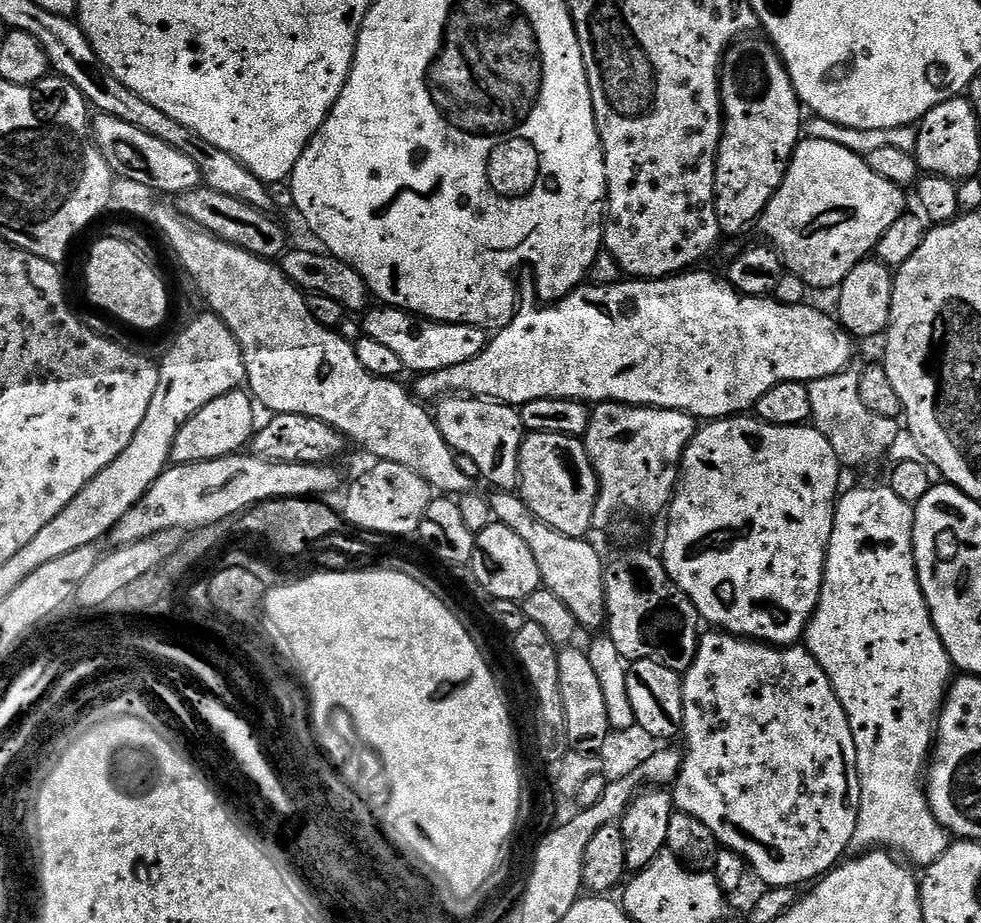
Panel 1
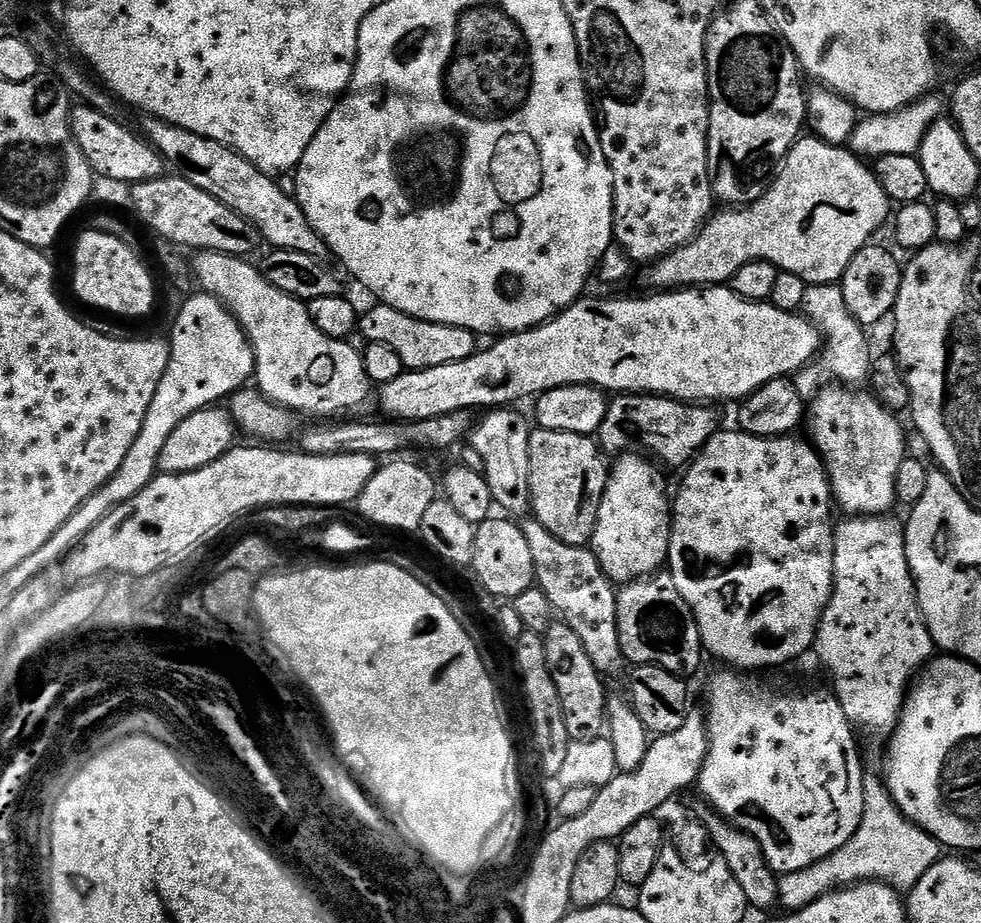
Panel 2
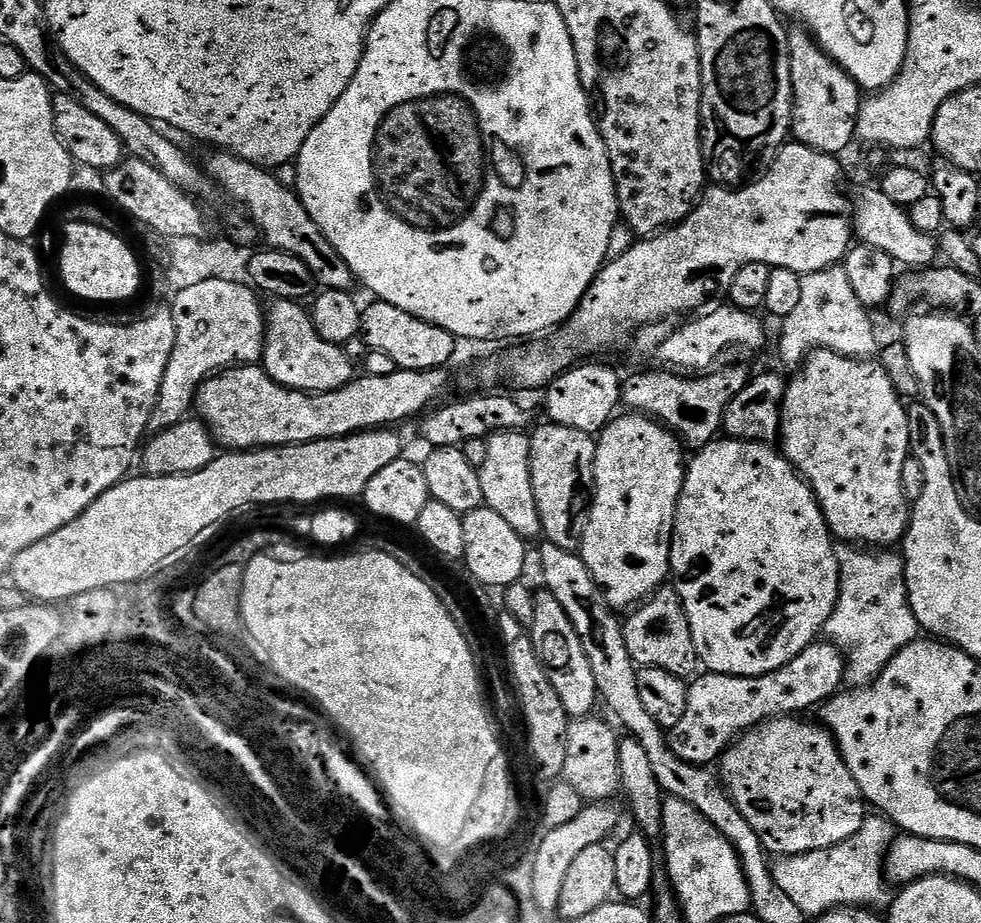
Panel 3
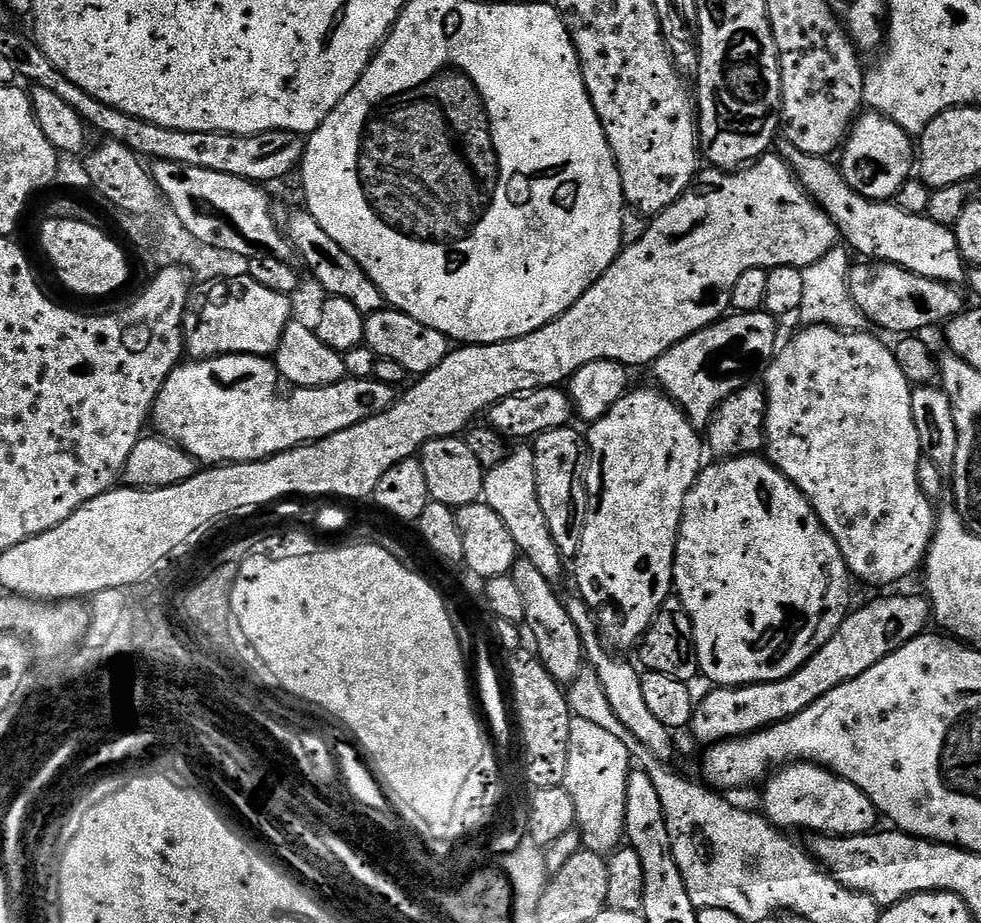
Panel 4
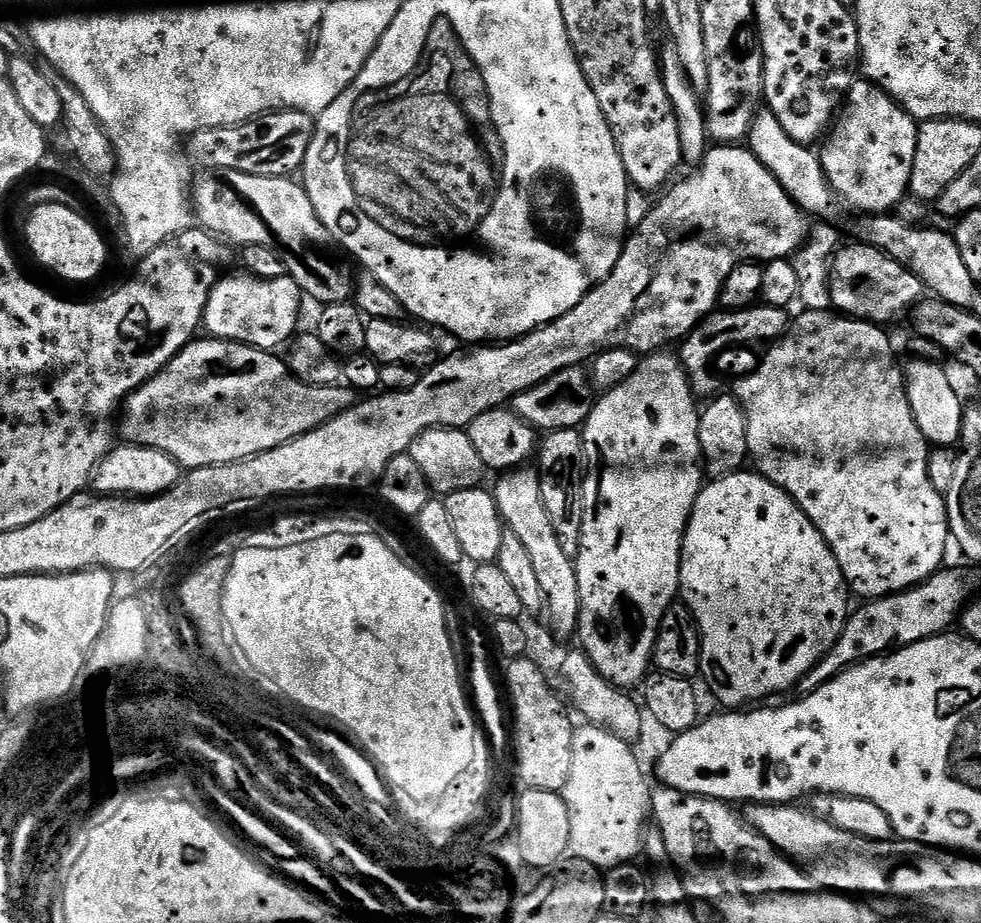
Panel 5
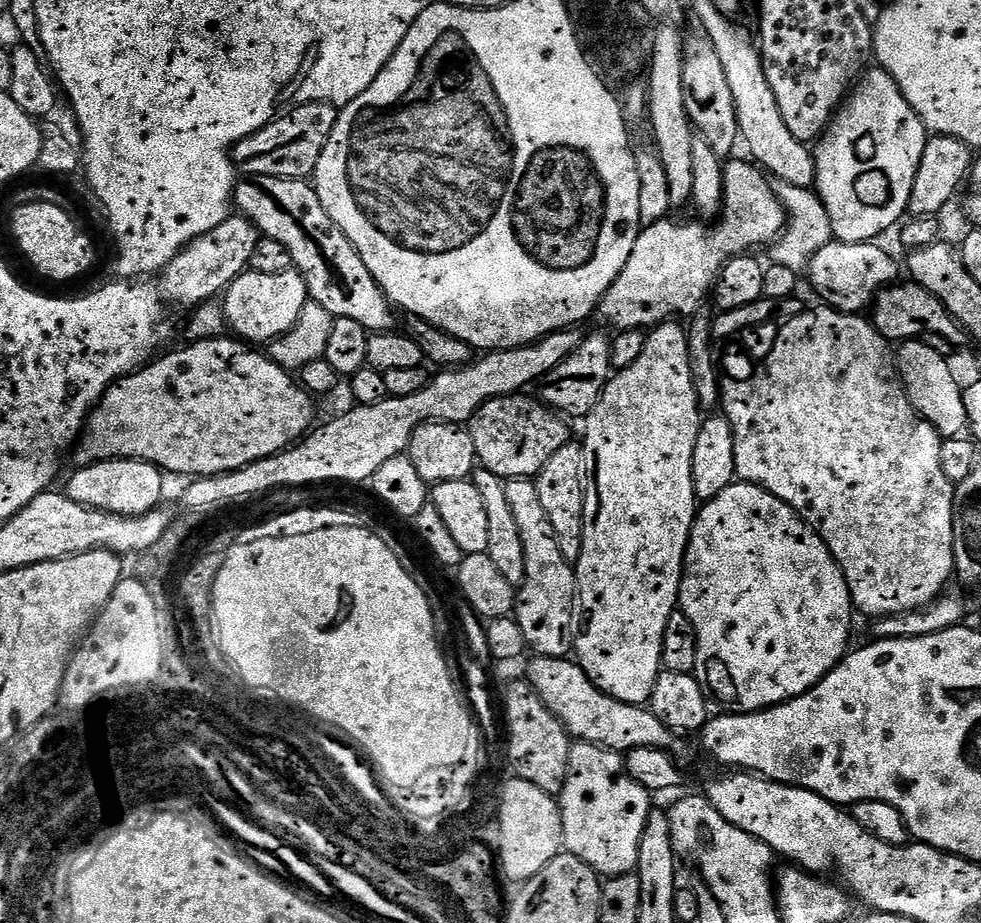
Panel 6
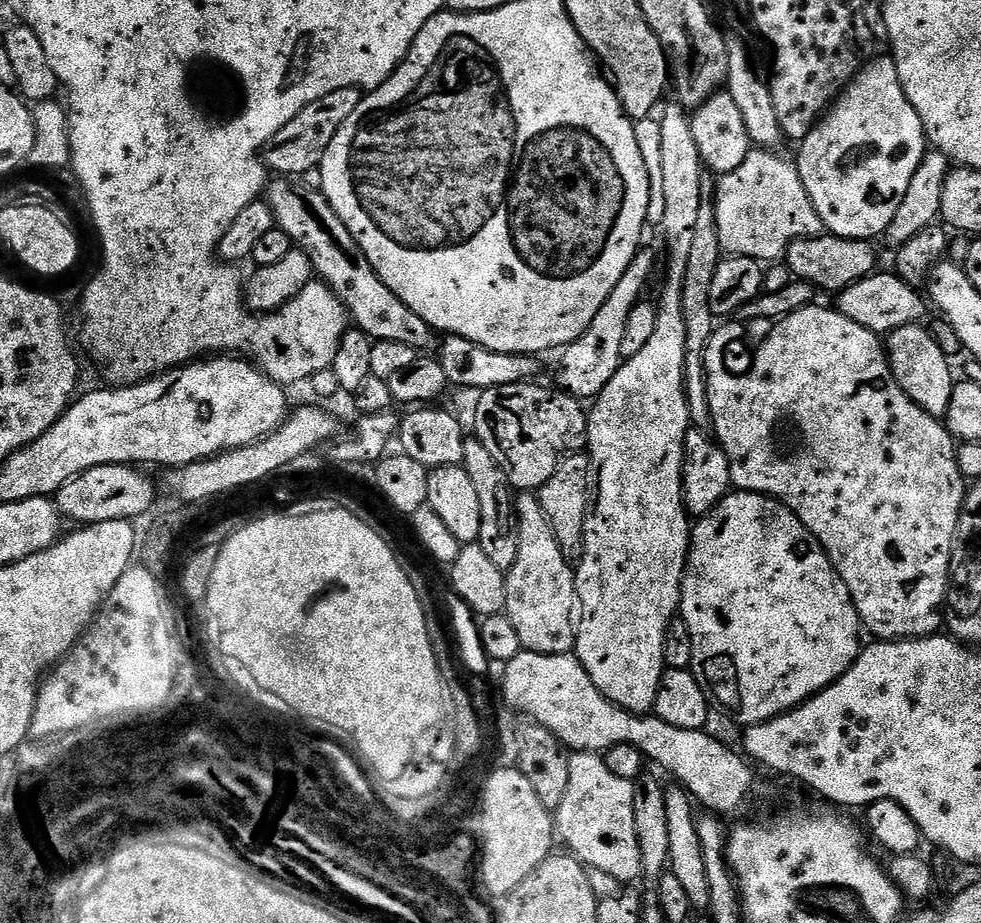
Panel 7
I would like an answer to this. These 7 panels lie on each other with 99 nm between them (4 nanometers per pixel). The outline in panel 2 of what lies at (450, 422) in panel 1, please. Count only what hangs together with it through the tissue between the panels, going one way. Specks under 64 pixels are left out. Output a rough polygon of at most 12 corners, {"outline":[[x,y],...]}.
{"outline":[[520,412],[483,413],[470,428],[492,503],[529,511],[530,434]]}

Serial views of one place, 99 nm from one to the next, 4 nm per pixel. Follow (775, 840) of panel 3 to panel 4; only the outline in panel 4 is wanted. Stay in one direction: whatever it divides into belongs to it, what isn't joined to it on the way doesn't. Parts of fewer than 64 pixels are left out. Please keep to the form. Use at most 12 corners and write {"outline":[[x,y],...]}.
{"outline":[[815,762],[779,769],[763,815],[827,838],[877,827],[870,798]]}

